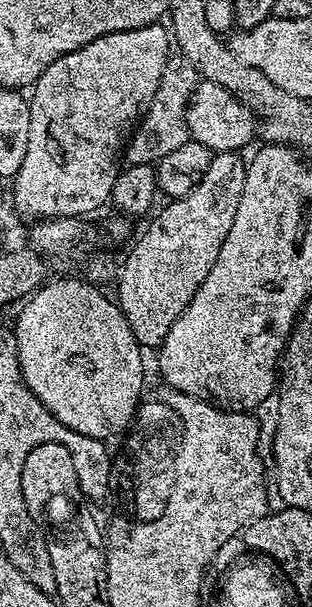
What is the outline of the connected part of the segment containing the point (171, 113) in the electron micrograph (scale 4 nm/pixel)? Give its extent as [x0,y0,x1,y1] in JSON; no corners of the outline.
[123,54,198,164]

